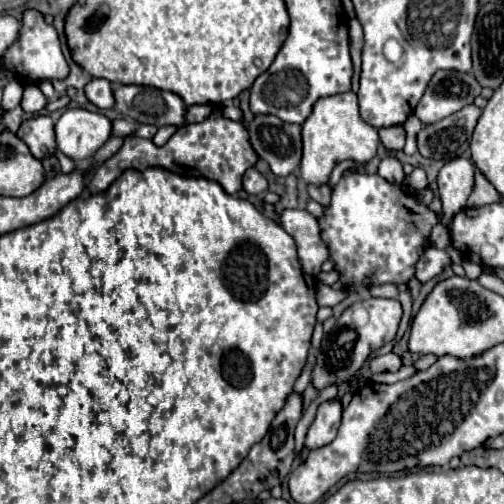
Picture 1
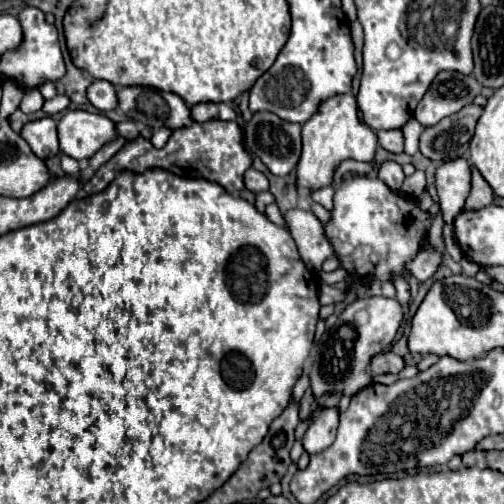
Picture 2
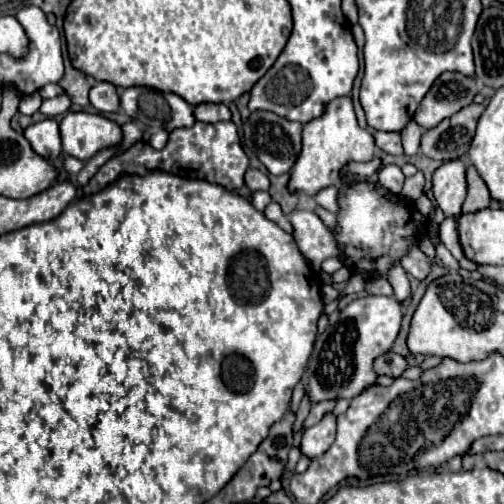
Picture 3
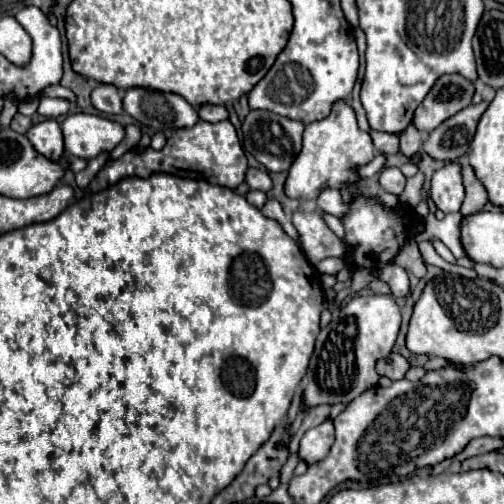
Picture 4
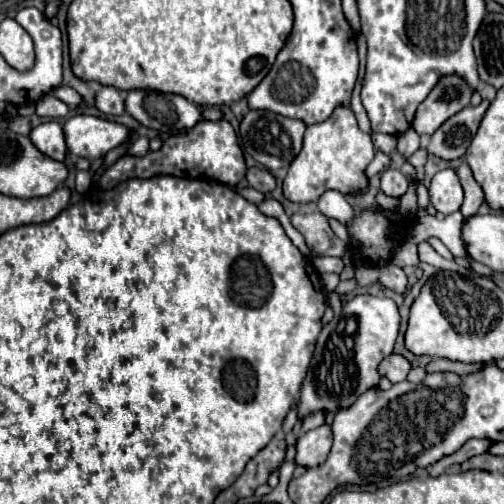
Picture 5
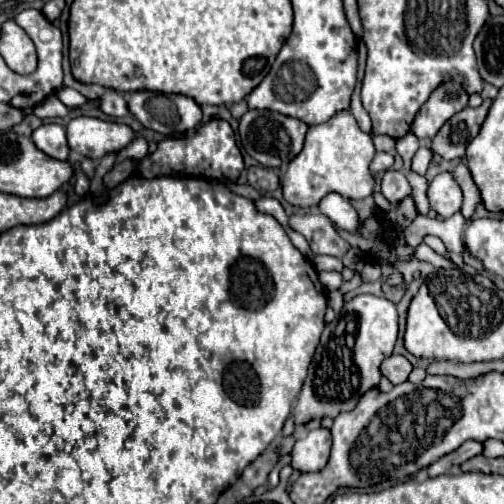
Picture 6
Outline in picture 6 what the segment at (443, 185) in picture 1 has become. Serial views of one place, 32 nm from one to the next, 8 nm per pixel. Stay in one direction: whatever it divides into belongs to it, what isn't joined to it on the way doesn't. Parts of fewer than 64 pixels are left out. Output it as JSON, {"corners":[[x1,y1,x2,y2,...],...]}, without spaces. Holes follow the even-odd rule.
{"corners":[[450,172,438,174,430,182,428,200,430,200,430,208,436,210,436,214,442,218,450,218,452,214,460,212,462,192,460,192,460,186,456,184,456,180,452,178]]}

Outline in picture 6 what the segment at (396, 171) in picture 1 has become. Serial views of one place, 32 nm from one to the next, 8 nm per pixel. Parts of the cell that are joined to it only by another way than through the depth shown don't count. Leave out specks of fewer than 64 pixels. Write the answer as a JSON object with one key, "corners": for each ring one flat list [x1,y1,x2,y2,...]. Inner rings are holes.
{"corners":[[386,170,382,178,382,194,390,204,400,204,404,198,412,194,412,188,404,176,404,172]]}

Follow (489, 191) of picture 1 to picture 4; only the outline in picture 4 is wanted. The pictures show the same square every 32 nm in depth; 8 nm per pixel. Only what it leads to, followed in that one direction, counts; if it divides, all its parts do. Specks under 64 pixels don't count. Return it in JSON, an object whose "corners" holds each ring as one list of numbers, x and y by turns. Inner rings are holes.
{"corners":[[460,160,462,164,462,182,464,182,464,190,466,190,466,198,462,204,462,216,470,216,482,210,482,206,488,202,488,196,484,192,484,186,476,180,472,166,466,160]]}

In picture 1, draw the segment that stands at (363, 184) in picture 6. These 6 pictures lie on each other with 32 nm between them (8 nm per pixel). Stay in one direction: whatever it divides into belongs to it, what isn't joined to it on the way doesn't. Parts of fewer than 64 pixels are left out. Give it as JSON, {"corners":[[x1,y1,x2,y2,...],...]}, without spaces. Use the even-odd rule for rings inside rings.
{"corners":[[344,92,316,102,312,116,308,116,308,120,302,124,302,142,304,142,304,152,300,160,300,178,306,186,308,184,322,186,328,184,334,166,344,158,356,158,358,162,372,160,380,144,380,138,378,130,360,118,356,94]]}

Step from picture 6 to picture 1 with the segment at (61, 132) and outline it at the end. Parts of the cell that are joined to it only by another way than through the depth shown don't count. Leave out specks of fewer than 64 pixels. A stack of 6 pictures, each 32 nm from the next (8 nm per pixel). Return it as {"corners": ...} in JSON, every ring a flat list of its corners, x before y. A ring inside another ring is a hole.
{"corners":[[38,116,32,120,22,122,20,130,16,132,20,140,24,140,30,148,30,152,44,160,48,156,54,156,56,152,56,132,54,132,54,120,50,116]]}

